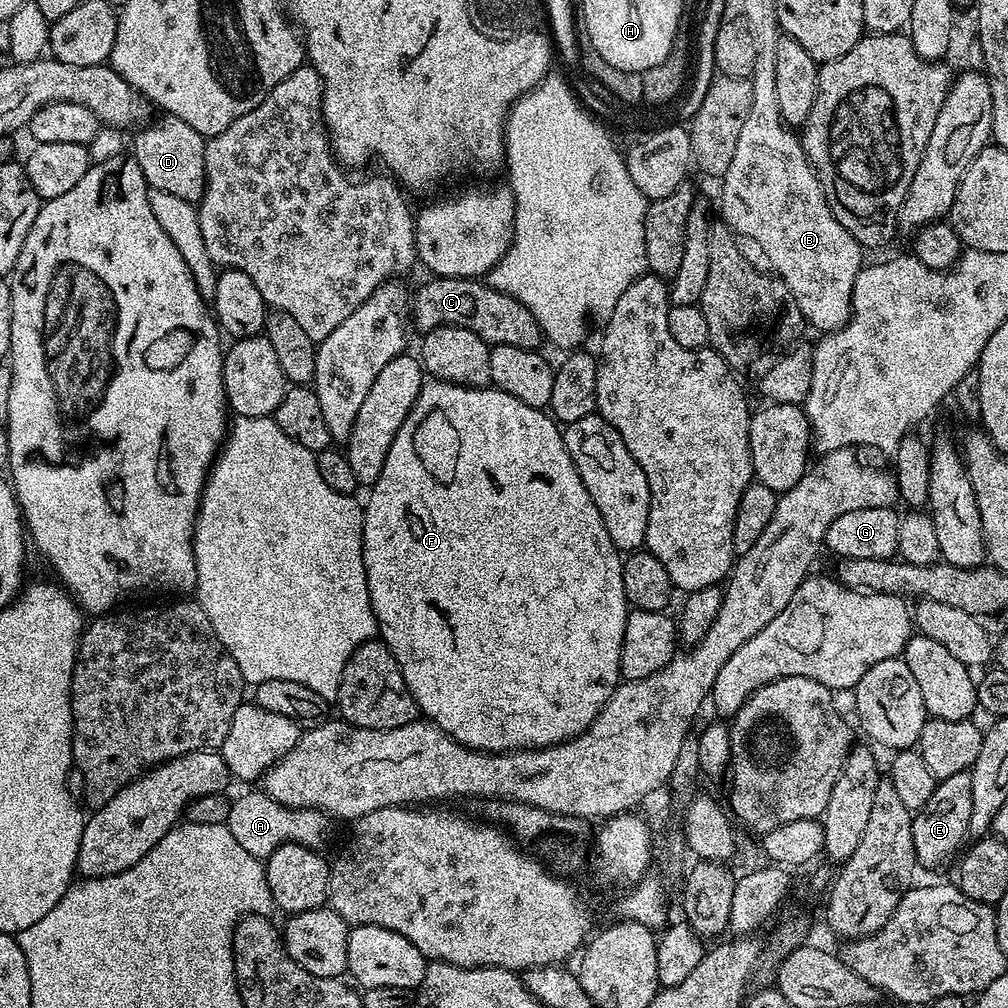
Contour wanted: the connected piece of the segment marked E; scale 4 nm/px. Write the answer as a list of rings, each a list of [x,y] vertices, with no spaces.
[[[971,771],[950,774],[950,778],[936,782],[934,794],[930,794],[926,806],[922,806],[912,817],[914,854],[916,863],[921,869],[936,868],[947,856],[955,857],[961,851],[960,846],[968,836],[970,810],[974,810]]]

